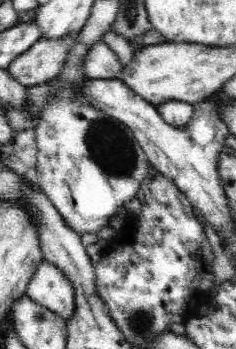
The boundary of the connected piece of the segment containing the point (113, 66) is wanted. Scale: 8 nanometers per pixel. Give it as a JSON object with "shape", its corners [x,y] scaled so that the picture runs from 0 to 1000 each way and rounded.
{"shape":[[[394,120],[343,172],[347,215],[390,229],[466,229],[513,215],[517,195],[492,158],[441,120]]]}

